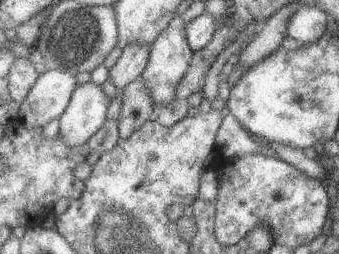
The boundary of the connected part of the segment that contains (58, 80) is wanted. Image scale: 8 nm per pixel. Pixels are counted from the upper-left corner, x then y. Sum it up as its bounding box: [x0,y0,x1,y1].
[20,69,80,127]

